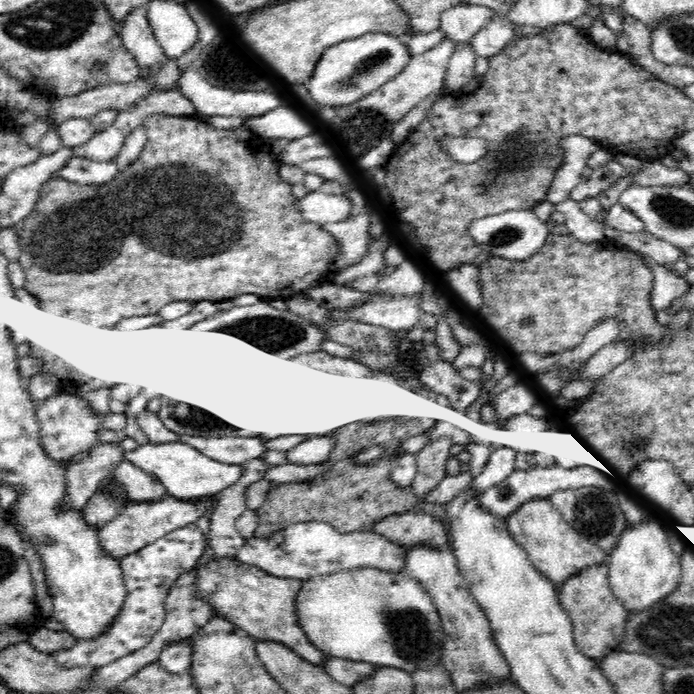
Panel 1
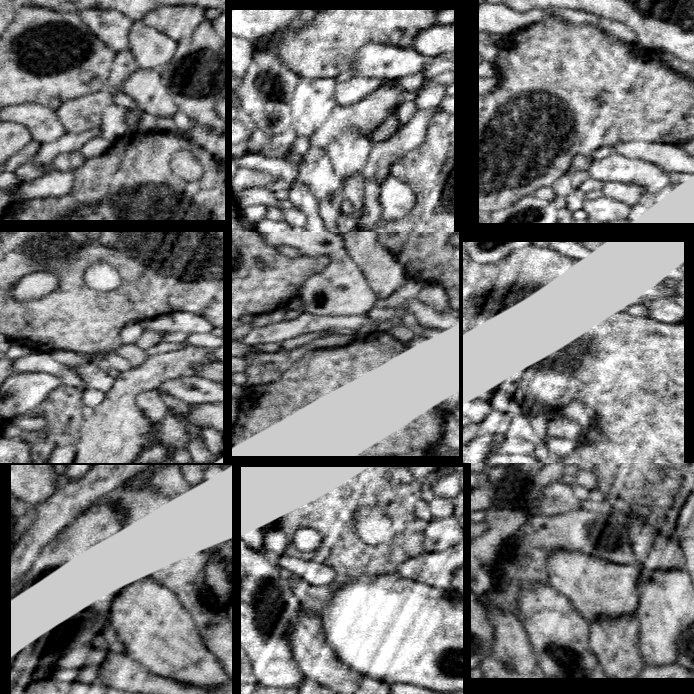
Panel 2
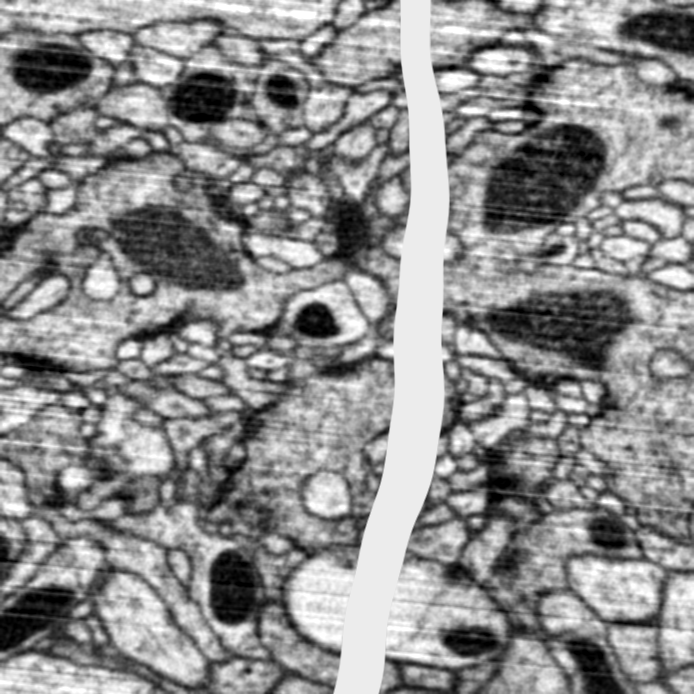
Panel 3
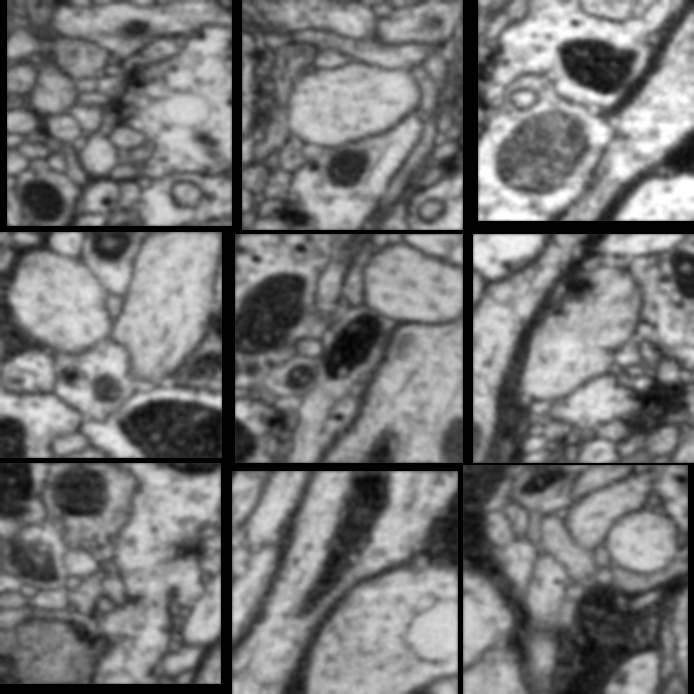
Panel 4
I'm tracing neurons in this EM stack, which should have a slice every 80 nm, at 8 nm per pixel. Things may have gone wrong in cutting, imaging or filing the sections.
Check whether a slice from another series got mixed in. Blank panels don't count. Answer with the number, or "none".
4

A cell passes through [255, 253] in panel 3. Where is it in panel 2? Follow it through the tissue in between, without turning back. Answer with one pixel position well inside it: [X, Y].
[340, 290]

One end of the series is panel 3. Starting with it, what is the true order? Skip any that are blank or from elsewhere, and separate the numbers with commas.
3, 2, 1

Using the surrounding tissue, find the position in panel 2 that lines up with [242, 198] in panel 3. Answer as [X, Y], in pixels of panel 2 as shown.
[242, 202]

